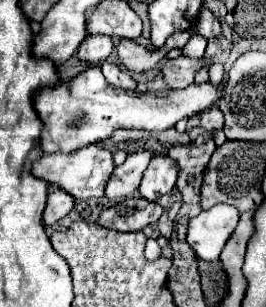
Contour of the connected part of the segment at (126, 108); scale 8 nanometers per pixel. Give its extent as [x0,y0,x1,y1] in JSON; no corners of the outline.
[33,66,223,152]

